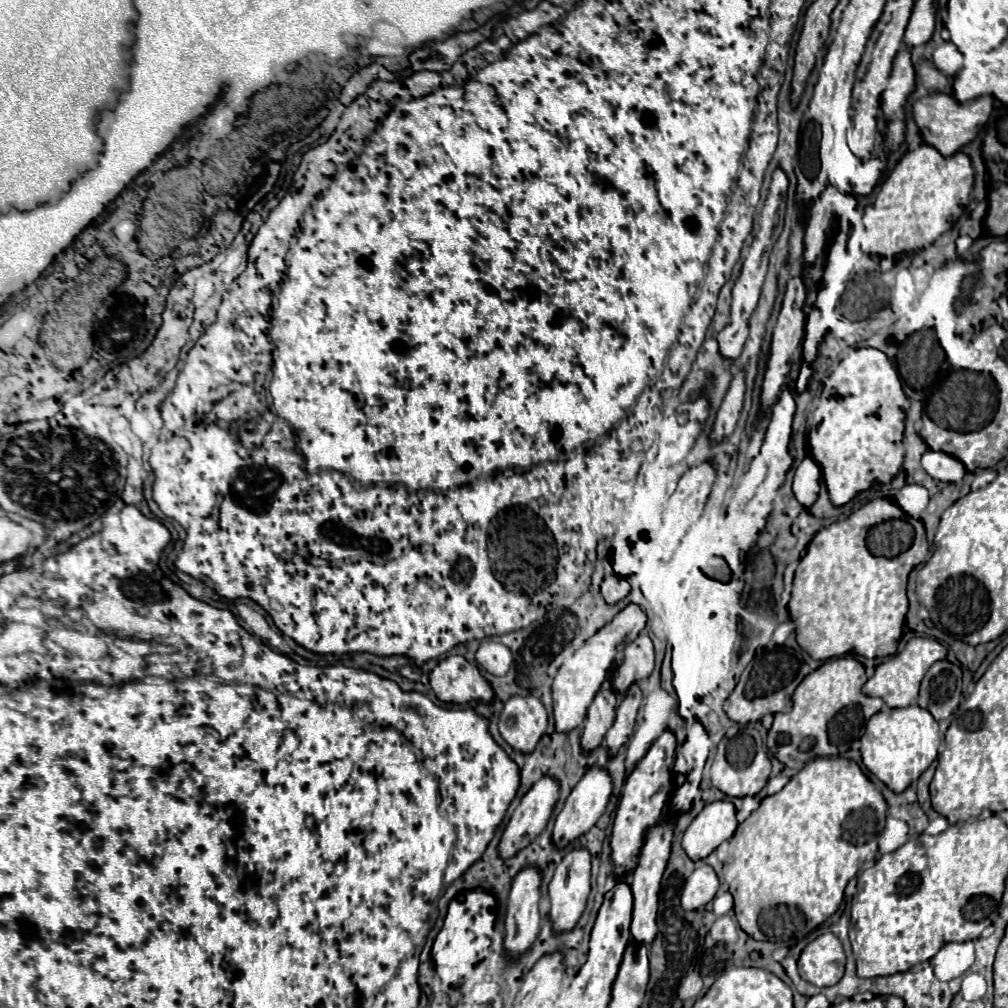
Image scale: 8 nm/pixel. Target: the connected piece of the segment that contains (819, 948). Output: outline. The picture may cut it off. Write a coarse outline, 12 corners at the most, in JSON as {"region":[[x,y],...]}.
{"region":[[834,933],[808,943],[800,977],[816,987],[844,975],[844,949]]}

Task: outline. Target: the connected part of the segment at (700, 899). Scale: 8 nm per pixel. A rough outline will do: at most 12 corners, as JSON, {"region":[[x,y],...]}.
{"region":[[710,865],[696,869],[683,884],[684,911],[704,907],[718,891]]}

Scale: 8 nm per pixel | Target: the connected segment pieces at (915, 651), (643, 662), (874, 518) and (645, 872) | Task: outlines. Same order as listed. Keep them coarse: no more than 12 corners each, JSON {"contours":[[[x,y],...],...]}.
{"contours":[[[914,637],[876,667],[864,693],[888,707],[916,703],[920,681],[946,647]],[[640,633],[612,673],[612,689],[624,695],[654,671],[654,645]],[[874,499],[818,531],[788,611],[818,661],[890,657],[908,611],[924,526],[902,555],[874,557]],[[676,821],[646,833],[632,881],[630,935],[638,945],[656,937],[660,881]]]}

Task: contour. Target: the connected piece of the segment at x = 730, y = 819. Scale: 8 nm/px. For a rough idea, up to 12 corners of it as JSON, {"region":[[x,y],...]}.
{"region":[[730,801],[708,803],[684,833],[692,861],[736,831]]}

